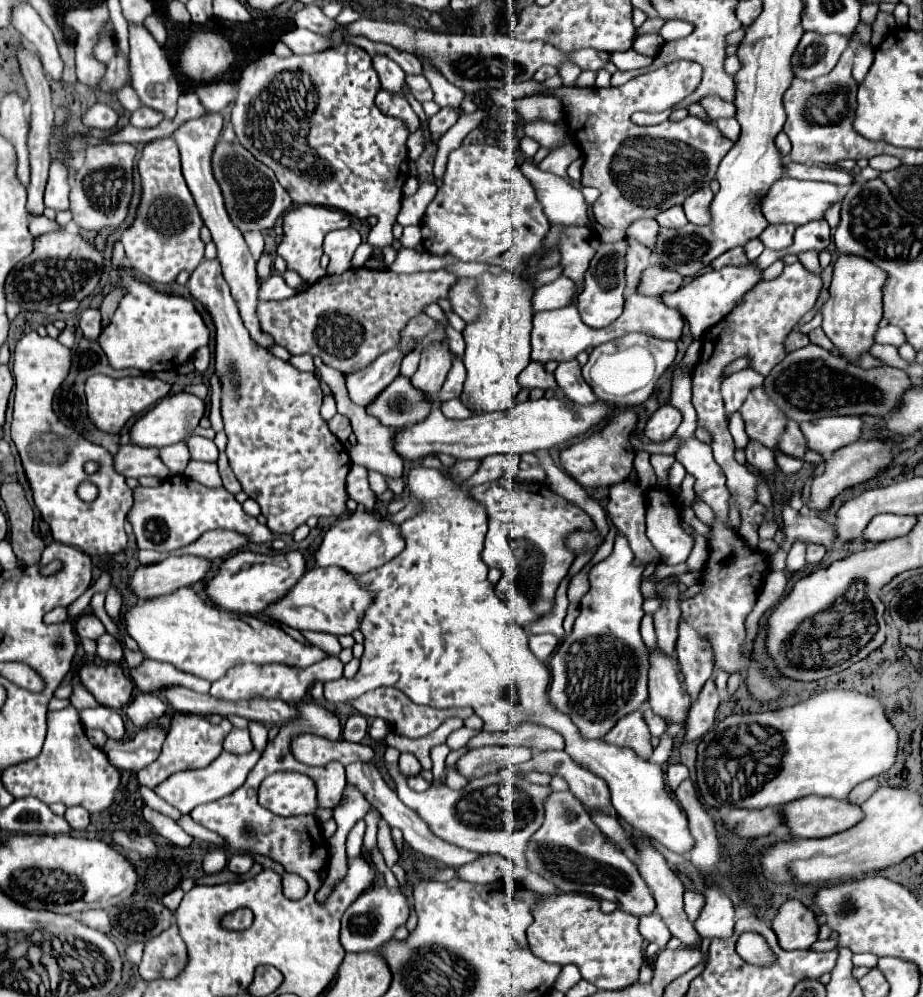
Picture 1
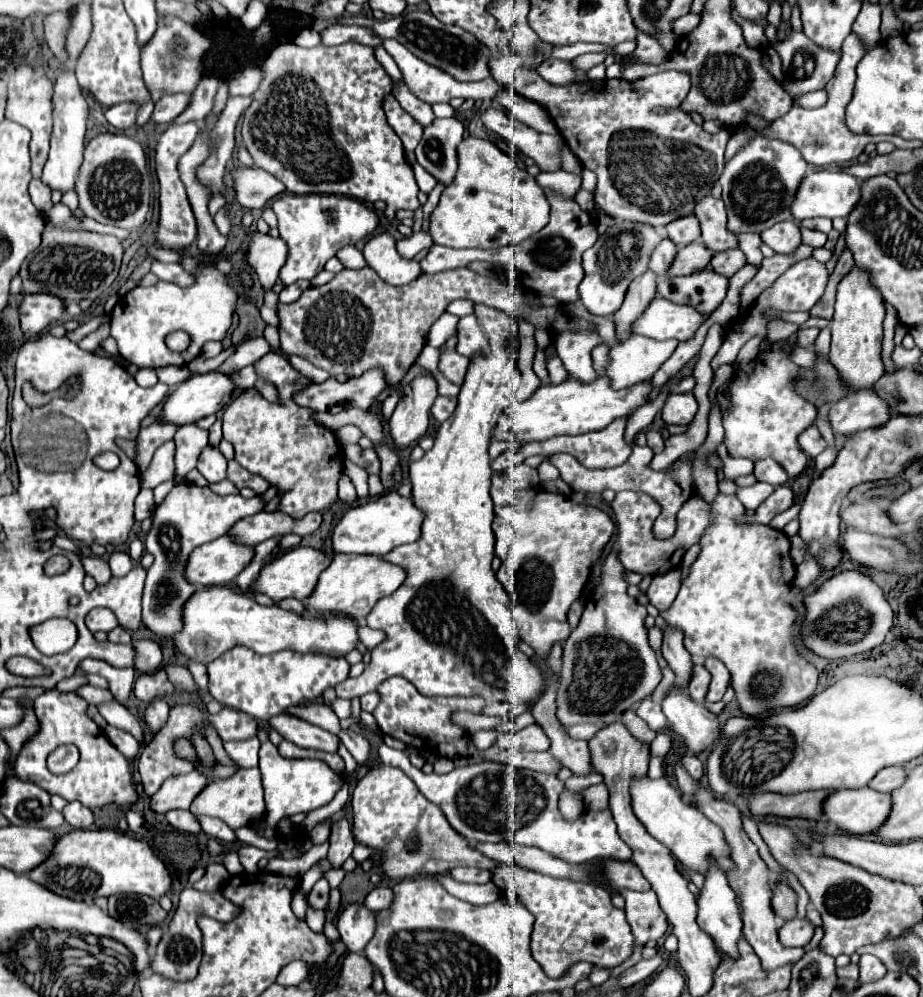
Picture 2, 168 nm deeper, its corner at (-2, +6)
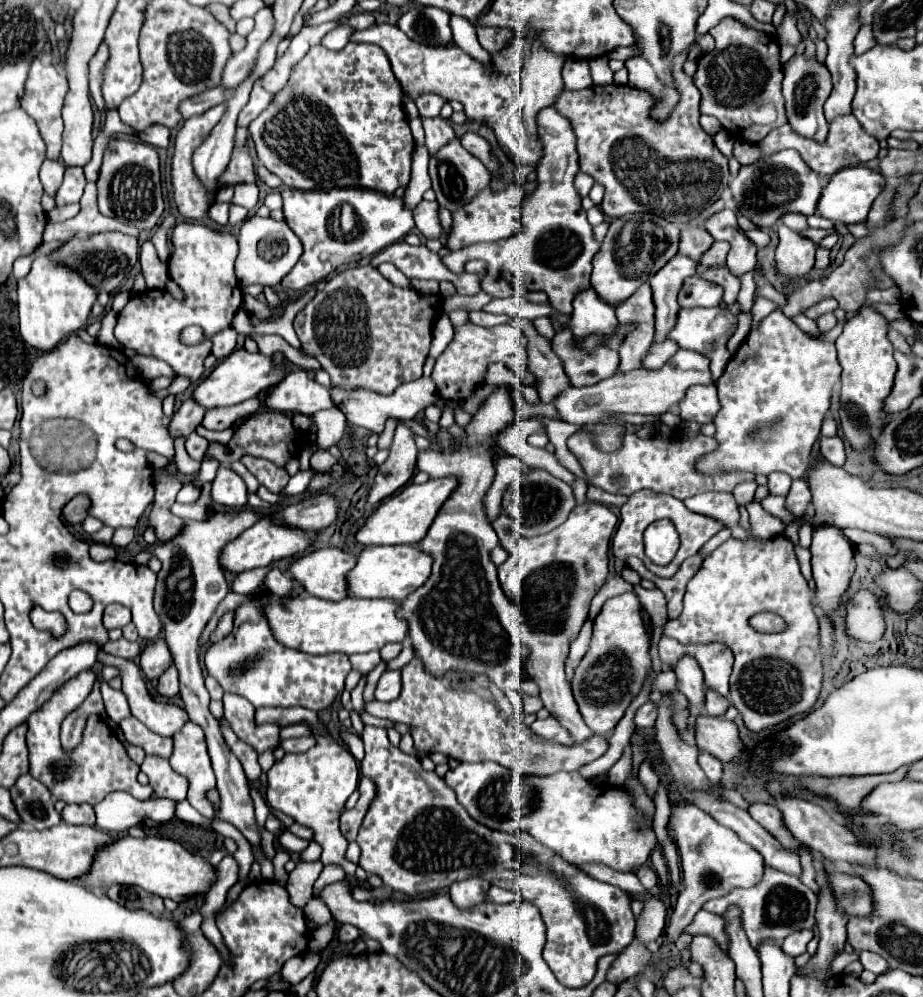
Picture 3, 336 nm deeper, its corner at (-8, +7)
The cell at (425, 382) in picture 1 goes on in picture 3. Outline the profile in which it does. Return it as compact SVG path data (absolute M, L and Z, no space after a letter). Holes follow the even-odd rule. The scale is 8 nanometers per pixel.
M399 424L395 430L391 454L387 462L379 466L367 502L375 506L383 498L389 498L399 488L403 488L415 474L415 460L417 460L417 446L413 442L413 432L407 426Z

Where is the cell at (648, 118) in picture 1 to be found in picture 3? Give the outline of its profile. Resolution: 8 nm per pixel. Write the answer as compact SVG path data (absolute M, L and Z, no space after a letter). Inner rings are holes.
M723 18L709 34L715 38L715 50L699 58L699 70L693 76L695 86L701 90L701 114L715 116L731 138L759 144L771 130L787 124L777 42L735 18Z

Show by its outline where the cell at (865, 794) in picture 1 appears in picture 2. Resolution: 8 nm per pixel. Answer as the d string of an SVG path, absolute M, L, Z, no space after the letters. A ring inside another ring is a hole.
M885 767L871 779L869 787L879 793L889 793L897 789L897 785L901 785L905 777L907 777L907 771L903 767Z

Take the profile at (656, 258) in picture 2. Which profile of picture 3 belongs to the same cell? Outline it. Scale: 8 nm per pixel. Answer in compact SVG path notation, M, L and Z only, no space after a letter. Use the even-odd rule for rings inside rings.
M677 254L667 268L659 270L651 280L653 290L653 304L655 304L655 342L667 340L669 332L675 326L677 314L681 306L677 304L677 294L683 286L683 280L693 276L697 270L697 262L691 258Z

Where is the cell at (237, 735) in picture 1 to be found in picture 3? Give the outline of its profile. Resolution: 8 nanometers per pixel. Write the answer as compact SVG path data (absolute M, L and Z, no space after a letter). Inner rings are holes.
M223 726L221 728L221 734L223 734L223 740L225 744L229 746L229 750L239 758L239 762L243 764L243 770L249 778L249 782L257 782L259 776L261 776L261 766L257 762L257 752L249 746L249 744L243 744L229 726Z

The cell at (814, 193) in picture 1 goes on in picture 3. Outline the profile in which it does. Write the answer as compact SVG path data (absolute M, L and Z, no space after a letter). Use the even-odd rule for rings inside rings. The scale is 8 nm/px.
M851 166L839 170L823 190L823 196L819 200L819 214L823 218L829 218L833 222L843 222L843 224L863 224L867 220L867 214L875 202L875 198L883 192L885 188L885 176L877 170L871 170L867 166Z

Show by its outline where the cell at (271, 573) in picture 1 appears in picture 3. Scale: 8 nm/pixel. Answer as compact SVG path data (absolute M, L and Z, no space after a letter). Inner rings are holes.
M323 548L297 558L289 572L307 594L323 600L343 600L349 596L347 574L355 564L357 558L347 552Z

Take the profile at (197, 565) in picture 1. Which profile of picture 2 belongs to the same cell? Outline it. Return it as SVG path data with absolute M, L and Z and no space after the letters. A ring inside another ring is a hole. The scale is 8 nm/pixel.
M219 537L191 551L185 563L185 579L197 587L227 585L253 559L253 547L243 547L229 537Z

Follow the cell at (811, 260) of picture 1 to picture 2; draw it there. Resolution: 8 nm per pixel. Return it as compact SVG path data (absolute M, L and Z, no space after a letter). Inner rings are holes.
M801 229L801 235L803 235L803 245L811 245L813 249L823 247L825 241L827 241L825 233L817 233L817 231L811 231L811 229Z

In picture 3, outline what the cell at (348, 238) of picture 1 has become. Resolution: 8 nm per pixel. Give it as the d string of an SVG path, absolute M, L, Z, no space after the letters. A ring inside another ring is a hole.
M383 263L377 267L378 271L390 282L398 287L411 287L410 280L393 264Z

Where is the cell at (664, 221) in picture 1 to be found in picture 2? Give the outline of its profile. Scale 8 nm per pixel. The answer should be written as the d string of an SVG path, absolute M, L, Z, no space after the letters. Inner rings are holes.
M693 215L679 217L671 221L667 227L667 235L675 245L689 245L691 241L699 239L699 221Z

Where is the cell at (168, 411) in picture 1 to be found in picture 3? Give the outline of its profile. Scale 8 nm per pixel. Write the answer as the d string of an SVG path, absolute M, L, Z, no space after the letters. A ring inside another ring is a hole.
M245 348L243 350L235 350L231 356L227 356L223 362L217 364L217 368L203 378L193 396L199 400L199 404L203 404L205 408L217 408L217 406L233 406L239 402L245 402L249 398L255 398L257 394L261 394L267 388L277 386L285 376L287 376L287 360L275 364L271 356L265 356L261 352L251 354Z

